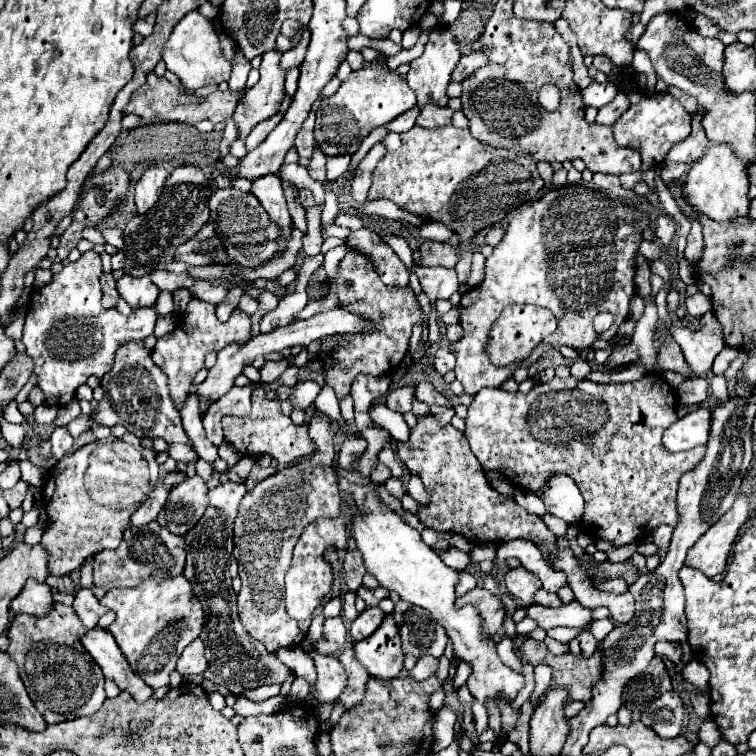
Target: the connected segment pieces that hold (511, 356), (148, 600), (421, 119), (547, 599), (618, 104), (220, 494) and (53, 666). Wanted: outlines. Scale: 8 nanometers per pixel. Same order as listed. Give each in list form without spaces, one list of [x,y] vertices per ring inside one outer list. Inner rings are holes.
[[[508,305],[490,331],[488,356],[496,366],[520,363],[525,360],[536,345],[556,329],[556,319],[552,311],[536,305]]]
[[[184,575],[144,579],[144,583],[128,589],[112,589],[100,603],[116,613],[116,621],[108,627],[118,647],[126,655],[130,667],[150,687],[162,687],[170,681],[170,671],[176,669],[176,661],[184,647],[196,639],[204,625],[204,613],[198,599],[194,599],[192,587]]]
[[[434,103],[420,109],[420,115],[416,119],[418,125],[422,127],[428,127],[428,129],[436,129],[436,127],[444,127],[444,125],[450,125],[450,119],[452,119],[452,109],[450,107],[436,107]]]
[[[540,589],[540,591],[536,593],[536,603],[538,603],[538,605],[544,605],[544,607],[554,607],[554,609],[564,605],[556,593],[548,593],[548,591],[544,591],[544,589]]]
[[[618,91],[618,95],[614,97],[612,103],[604,105],[598,109],[598,117],[596,117],[596,123],[600,125],[614,125],[618,121],[618,117],[628,111],[630,107],[630,101],[628,101],[628,95],[624,91]]]
[[[226,481],[214,489],[208,491],[208,505],[226,511],[226,515],[234,521],[240,509],[240,501],[246,495],[246,485],[236,481]]]
[[[54,603],[52,611],[42,619],[16,615],[10,625],[10,647],[6,653],[18,663],[20,679],[48,725],[92,715],[106,699],[104,675],[92,655],[78,641],[84,633],[86,627],[80,623],[74,609],[62,603]]]

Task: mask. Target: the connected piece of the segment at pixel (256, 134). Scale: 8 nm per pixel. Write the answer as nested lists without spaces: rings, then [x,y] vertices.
[[[276,113],[276,115],[272,115],[270,119],[266,119],[266,121],[260,121],[252,131],[250,131],[250,135],[248,135],[248,139],[244,139],[244,145],[246,145],[246,151],[252,151],[252,149],[256,149],[266,137],[268,137],[268,133],[280,123],[280,119],[282,119],[282,115],[280,113]]]

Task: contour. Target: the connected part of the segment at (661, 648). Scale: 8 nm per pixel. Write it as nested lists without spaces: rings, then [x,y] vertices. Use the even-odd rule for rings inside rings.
[[[656,643],[654,651],[656,651],[658,657],[664,657],[664,659],[668,659],[672,663],[678,663],[680,657],[682,657],[682,651],[674,643]]]

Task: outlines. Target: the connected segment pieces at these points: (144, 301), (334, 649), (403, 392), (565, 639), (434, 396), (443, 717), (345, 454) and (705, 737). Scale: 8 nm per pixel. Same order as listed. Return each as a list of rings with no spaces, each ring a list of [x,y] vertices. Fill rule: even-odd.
[[[124,275],[122,279],[118,279],[118,293],[130,307],[136,309],[136,307],[154,305],[160,289],[152,283],[150,275],[144,275],[144,277]]]
[[[332,617],[332,619],[326,619],[322,639],[314,643],[314,649],[324,655],[334,655],[344,647],[344,643],[346,643],[344,621],[342,617]]]
[[[400,383],[386,395],[386,405],[394,411],[406,413],[412,409],[412,399],[414,399],[414,383]]]
[[[556,627],[547,631],[547,636],[560,641],[561,643],[569,643],[576,635],[578,635],[579,630],[576,628],[567,627]]]
[[[418,383],[416,385],[416,399],[426,403],[426,405],[446,405],[446,407],[452,407],[450,399],[446,399],[442,393],[438,393],[434,389],[434,385],[430,385],[430,383]]]
[[[444,705],[436,717],[434,717],[434,751],[446,749],[456,735],[456,723],[458,723],[458,715],[456,709],[452,705]]]
[[[348,435],[340,447],[340,453],[338,453],[338,465],[342,469],[350,469],[352,461],[356,461],[362,453],[366,451],[366,441],[362,437],[354,437],[354,435]]]
[[[713,720],[704,721],[698,732],[698,738],[708,747],[716,746],[720,741],[720,732]]]

